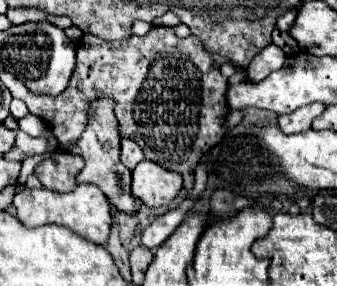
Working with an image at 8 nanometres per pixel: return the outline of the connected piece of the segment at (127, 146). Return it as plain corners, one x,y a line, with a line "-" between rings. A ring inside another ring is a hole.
121,140
121,164
133,170
143,160
141,148
133,140

